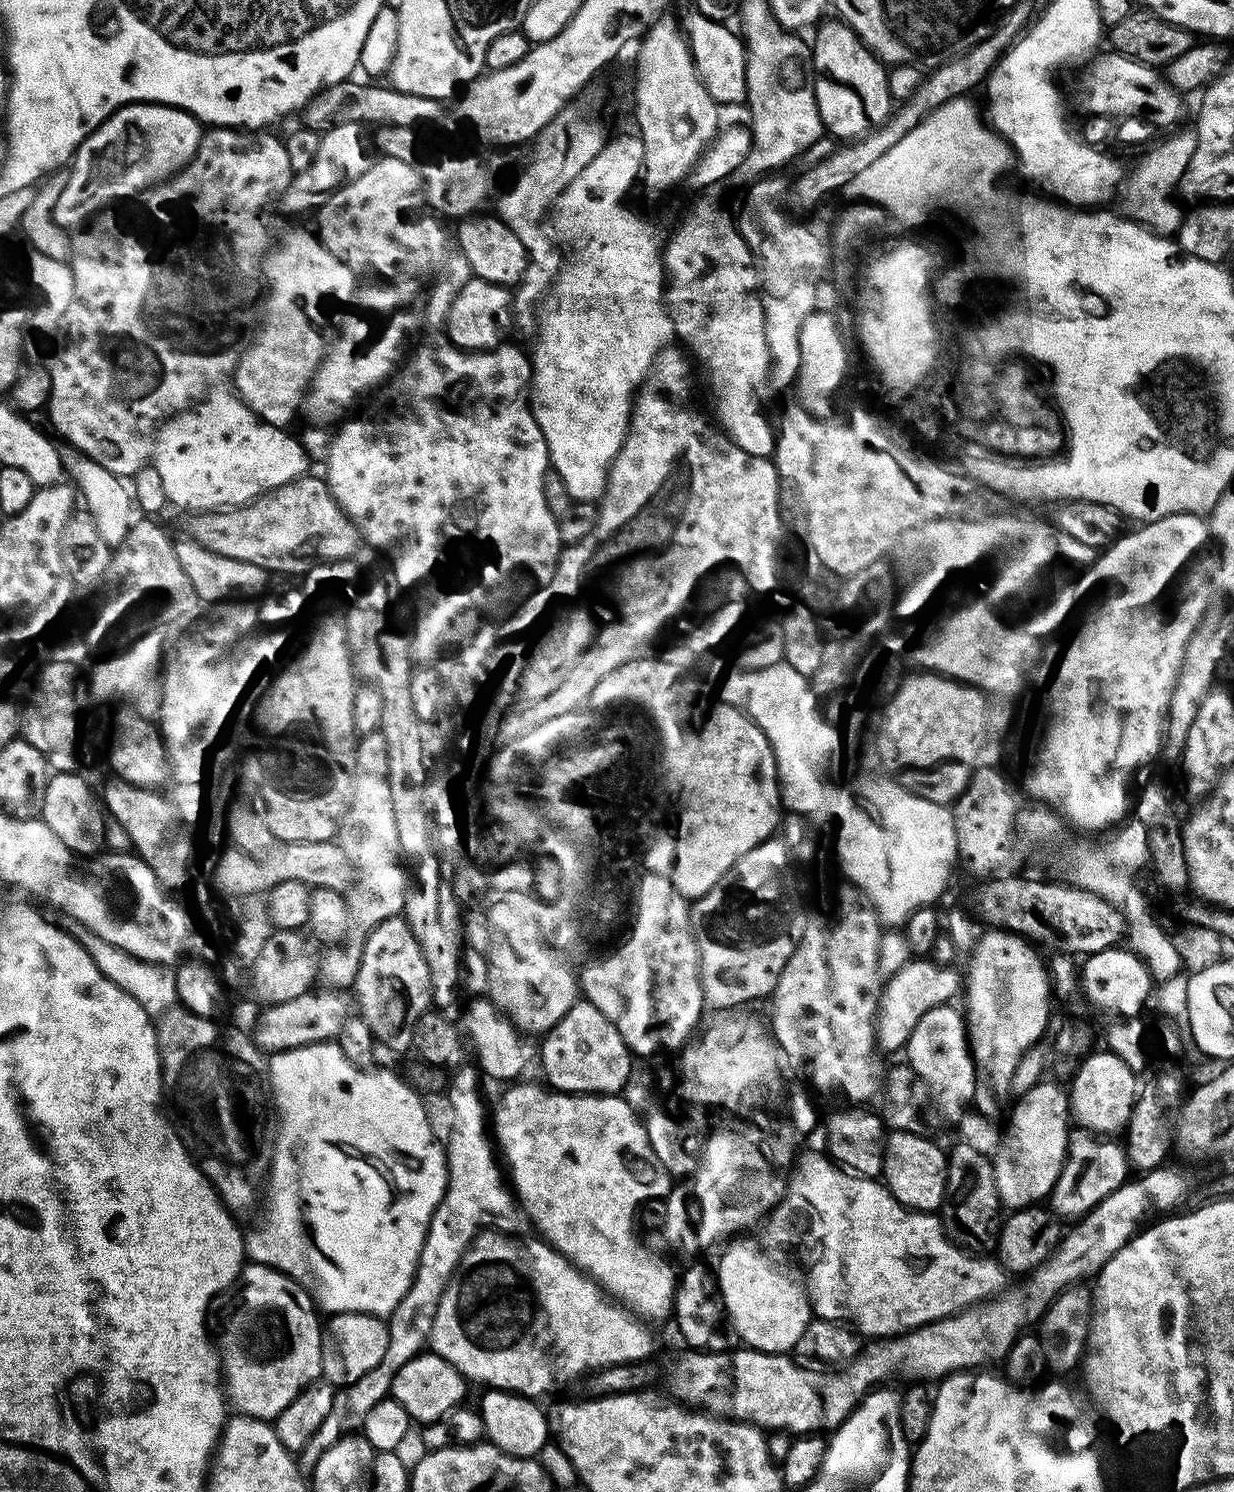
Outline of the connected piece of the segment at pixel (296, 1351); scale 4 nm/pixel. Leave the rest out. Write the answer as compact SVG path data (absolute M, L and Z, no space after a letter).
M248 1262L242 1269L242 1283L228 1294L233 1296L223 1297L225 1300L220 1308L220 1329L214 1332L214 1344L218 1349L222 1388L237 1413L267 1422L275 1421L280 1412L286 1410L290 1402L294 1402L300 1391L320 1376L322 1324L316 1321L317 1313L311 1307L304 1308L296 1292L297 1285L286 1273L277 1268L268 1268L265 1264Z

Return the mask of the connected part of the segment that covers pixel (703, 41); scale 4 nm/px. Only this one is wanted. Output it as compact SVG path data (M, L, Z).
M697 11L682 20L682 30L695 62L696 72L700 76L707 92L722 106L727 104L740 105L747 99L745 94L745 60L744 46L741 37L730 32L723 23L706 18Z

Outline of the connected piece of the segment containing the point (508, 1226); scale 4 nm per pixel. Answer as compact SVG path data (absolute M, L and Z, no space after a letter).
M462 1126L459 1130L452 1130L449 1133L448 1140L446 1136L448 1184L444 1187L444 1197L440 1200L440 1204L432 1211L432 1220L428 1223L428 1233L420 1250L420 1259L416 1263L416 1273L412 1277L412 1285L406 1290L395 1310L387 1317L388 1345L386 1346L386 1354L382 1354L382 1362L378 1362L378 1366L374 1366L374 1370L362 1374L362 1378L358 1378L358 1382L345 1384L336 1392L334 1402L330 1406L330 1414L326 1414L322 1426L318 1426L318 1430L314 1430L310 1442L306 1442L306 1446L298 1454L298 1464L301 1469L315 1468L318 1458L322 1458L322 1454L326 1454L326 1450L330 1450L330 1446L334 1446L334 1442L363 1429L366 1414L370 1414L370 1410L374 1410L374 1406L378 1406L378 1402L382 1402L391 1393L394 1374L398 1370L402 1370L402 1366L406 1366L406 1362L410 1358L419 1356L421 1352L425 1351L432 1334L432 1323L440 1295L444 1292L444 1287L448 1284L448 1279L452 1276L452 1271L455 1270L460 1257L464 1255L464 1251L468 1249L468 1245L472 1243L477 1234L481 1230L495 1230L509 1234L520 1234L525 1231L523 1229L524 1224L526 1228L524 1210L520 1207L511 1187L506 1183L506 1176L498 1163L498 1156L494 1151L489 1129L485 1126Z

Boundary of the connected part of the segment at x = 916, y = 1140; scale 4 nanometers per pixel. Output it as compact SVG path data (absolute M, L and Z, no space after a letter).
M893 1131L884 1146L884 1170L882 1183L889 1194L914 1212L935 1213L942 1202L948 1158L927 1135Z

